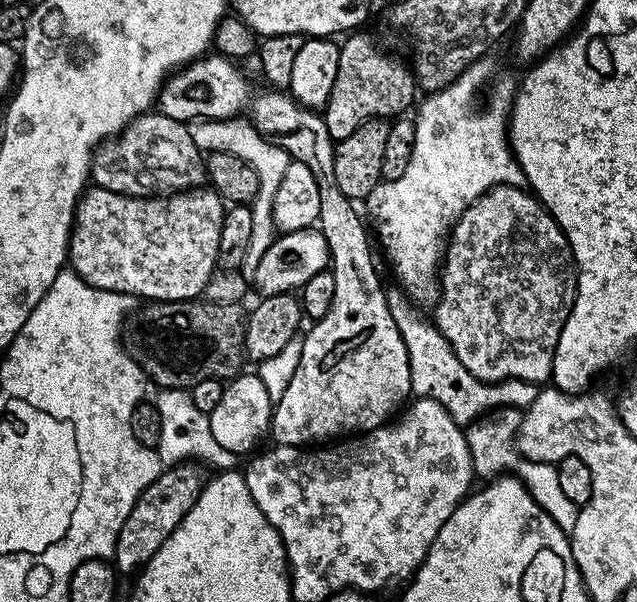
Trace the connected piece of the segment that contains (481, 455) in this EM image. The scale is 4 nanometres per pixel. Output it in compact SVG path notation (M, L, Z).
M503 407L499 411L493 412L483 419L477 420L467 426L465 435L467 443L472 443L469 447L470 457L472 458L472 470L475 478L480 481L491 481L497 477L512 476L520 480L524 484L524 488L534 497L534 501L538 501L538 505L552 520L557 523L565 533L570 533L574 529L574 521L578 521L578 508L574 505L574 501L570 501L564 496L564 492L558 481L558 473L555 466L550 463L539 463L538 461L530 461L525 455L520 453L516 448L516 433L521 427L524 411L517 407Z

